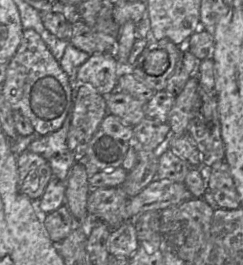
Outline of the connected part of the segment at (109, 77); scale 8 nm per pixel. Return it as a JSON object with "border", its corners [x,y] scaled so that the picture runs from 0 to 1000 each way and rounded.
{"border":[[[383,204],[325,253],[317,306],[440,362],[481,336],[490,283],[494,249],[457,204]]]}

